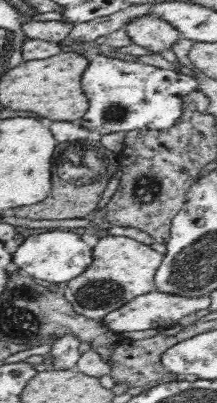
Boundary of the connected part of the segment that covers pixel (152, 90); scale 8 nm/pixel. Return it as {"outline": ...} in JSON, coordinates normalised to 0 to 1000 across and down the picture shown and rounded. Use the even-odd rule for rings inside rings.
{"outline":[[[470,134],[410,139],[373,213],[410,266],[392,290],[364,295],[364,310],[429,330],[438,350],[461,350],[479,335],[585,333],[622,320],[770,325],[839,300],[848,241],[926,226],[922,203],[899,191]]]}

